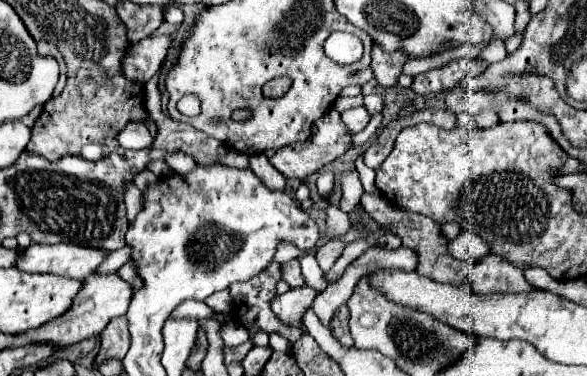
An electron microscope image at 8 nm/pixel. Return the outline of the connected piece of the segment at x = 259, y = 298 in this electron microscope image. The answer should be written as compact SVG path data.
M273 260L271 266L263 270L263 274L257 274L247 282L231 284L229 292L233 298L233 314L235 320L239 320L249 330L265 330L265 332L275 330L283 334L289 342L295 342L301 330L281 326L269 308L269 302L275 296L275 284L279 280L281 280L279 262Z

